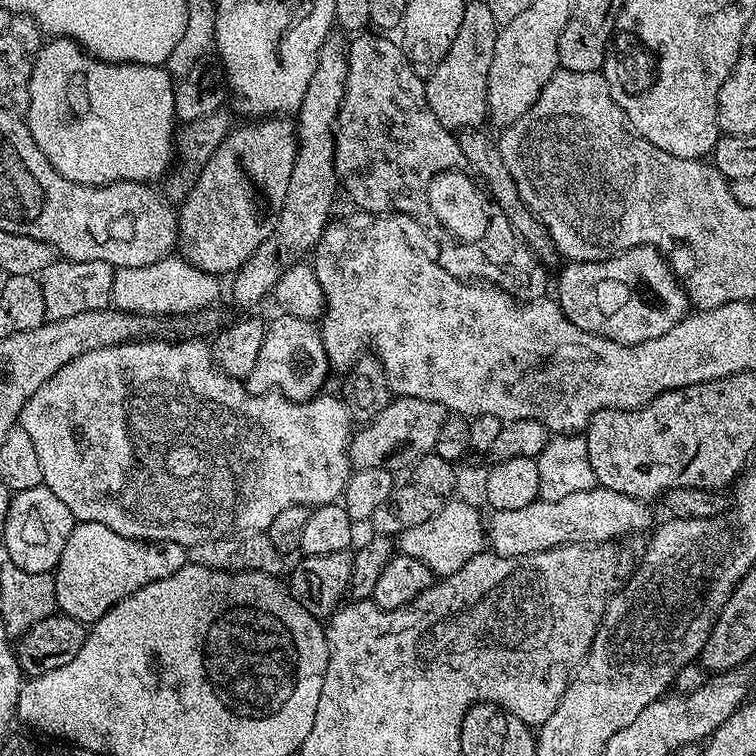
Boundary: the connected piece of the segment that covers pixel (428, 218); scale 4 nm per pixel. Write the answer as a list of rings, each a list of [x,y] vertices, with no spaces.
[[[384,34],[368,35],[353,35],[348,44],[346,92],[336,120],[336,179],[359,211],[413,216],[418,223],[431,225],[433,216],[427,202],[427,188],[438,173],[464,164],[460,142],[434,118],[434,110],[426,102],[425,77],[414,74],[414,66],[410,66],[399,43],[395,39],[387,40]]]

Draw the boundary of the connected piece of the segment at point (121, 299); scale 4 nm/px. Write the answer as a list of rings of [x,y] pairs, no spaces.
[[[169,254],[163,260],[144,266],[118,268],[112,273],[112,304],[124,312],[162,316],[166,312],[196,312],[208,308],[220,296],[221,277],[198,270],[179,255]]]

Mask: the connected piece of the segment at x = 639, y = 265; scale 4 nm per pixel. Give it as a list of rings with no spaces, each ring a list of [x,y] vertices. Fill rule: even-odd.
[[[649,244],[619,252],[617,256],[610,256],[606,260],[581,260],[563,266],[565,268],[560,272],[560,281],[554,284],[555,299],[564,311],[565,318],[590,334],[610,338],[619,344],[641,344],[666,334],[666,330],[674,330],[674,326],[678,326],[678,322],[689,315],[688,293],[673,275],[664,256]]]

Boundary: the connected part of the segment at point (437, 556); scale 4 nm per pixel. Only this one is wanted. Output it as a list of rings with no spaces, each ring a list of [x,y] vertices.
[[[449,499],[434,514],[434,518],[421,522],[411,530],[400,533],[398,537],[398,548],[403,555],[410,558],[418,558],[432,571],[433,577],[443,578],[462,570],[470,558],[474,558],[479,552],[486,548],[486,520],[472,504],[464,500]]]

